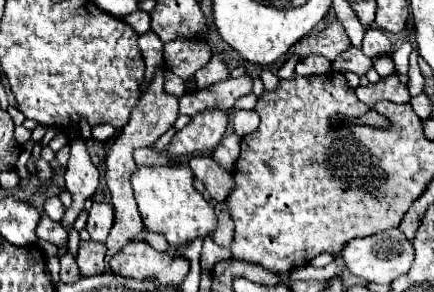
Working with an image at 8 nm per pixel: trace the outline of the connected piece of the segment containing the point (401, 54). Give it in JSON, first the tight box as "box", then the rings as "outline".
{"box":[393,24,413,82],"outline":[[[407,24],[407,26],[405,26],[405,32],[407,32],[405,42],[401,44],[401,48],[397,48],[397,50],[393,52],[395,70],[397,70],[397,74],[399,74],[399,78],[401,78],[403,82],[407,82],[407,72],[409,72],[409,54],[411,54],[411,50],[413,50],[413,46],[411,46],[413,24]]]}

